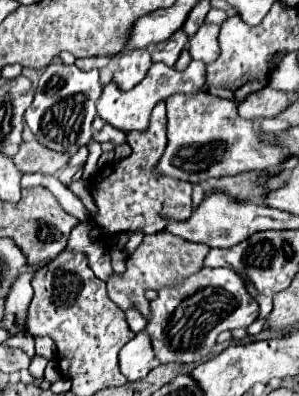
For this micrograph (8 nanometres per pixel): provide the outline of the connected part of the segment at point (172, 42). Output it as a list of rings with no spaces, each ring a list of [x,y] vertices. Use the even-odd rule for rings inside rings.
[[[180,28],[176,30],[166,42],[158,42],[154,46],[154,52],[152,52],[152,60],[154,62],[164,62],[166,66],[174,66],[174,62],[178,60],[182,48],[184,48],[184,42],[188,40],[186,32]]]

